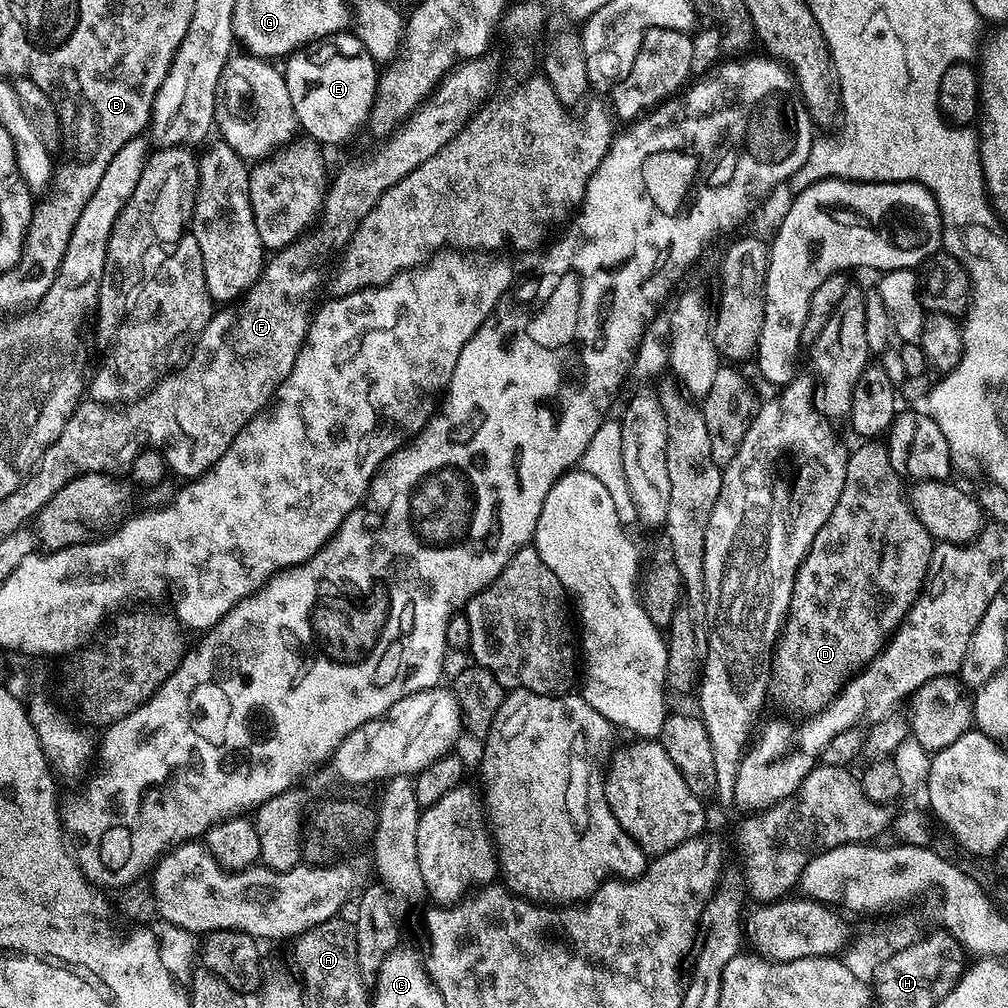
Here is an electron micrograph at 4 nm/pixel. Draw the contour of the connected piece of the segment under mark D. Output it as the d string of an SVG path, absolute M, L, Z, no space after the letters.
M877 438L858 444L848 454L842 494L794 578L788 619L772 654L771 691L780 695L782 703L808 712L804 714L825 708L846 681L884 651L884 645L920 597L934 547L931 534L912 510L905 481L890 462L887 443Z

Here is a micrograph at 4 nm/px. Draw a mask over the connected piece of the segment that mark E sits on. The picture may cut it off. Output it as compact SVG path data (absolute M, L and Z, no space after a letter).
M337 34L317 40L315 44L305 44L287 57L283 65L286 90L290 90L290 102L294 102L294 114L297 125L305 137L311 138L321 146L340 144L348 140L360 127L369 123L372 115L372 103L376 97L378 83L378 65L370 58L366 46L355 34Z

